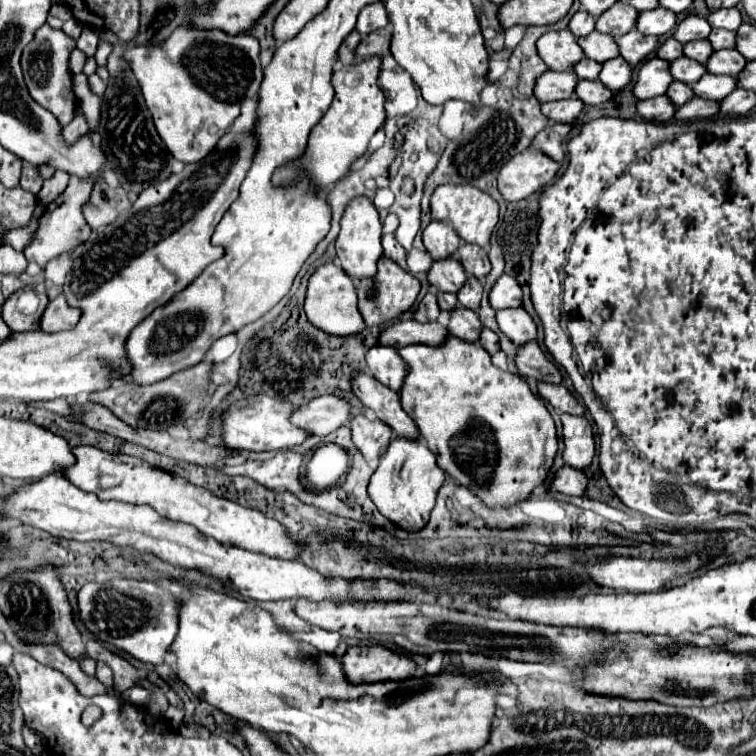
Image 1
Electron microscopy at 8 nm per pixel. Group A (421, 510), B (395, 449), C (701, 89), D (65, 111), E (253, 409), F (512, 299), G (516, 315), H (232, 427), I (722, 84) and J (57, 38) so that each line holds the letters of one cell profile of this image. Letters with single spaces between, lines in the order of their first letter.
A B
C I
D J
E H
F
G

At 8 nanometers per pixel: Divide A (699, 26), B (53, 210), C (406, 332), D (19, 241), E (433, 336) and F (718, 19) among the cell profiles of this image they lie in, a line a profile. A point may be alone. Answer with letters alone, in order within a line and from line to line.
A
B
C E
D
F

